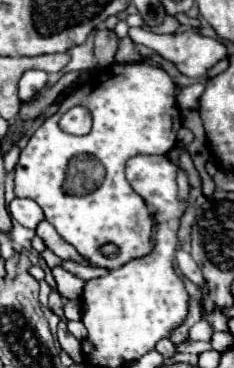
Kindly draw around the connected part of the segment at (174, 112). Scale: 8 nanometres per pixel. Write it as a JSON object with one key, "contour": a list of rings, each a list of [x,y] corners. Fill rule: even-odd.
{"contour":[[[144,61],[114,63],[106,71],[102,71],[94,83],[88,83],[66,95],[60,109],[50,119],[46,119],[44,125],[30,137],[16,163],[16,197],[34,199],[42,207],[46,221],[50,221],[54,229],[78,249],[80,255],[88,257],[92,267],[118,269],[136,257],[148,255],[152,249],[152,213],[148,211],[146,201],[124,179],[122,165],[126,165],[126,161],[138,153],[170,153],[178,145],[180,127],[182,115],[176,103],[176,87],[164,69],[148,65]],[[76,105],[86,107],[92,115],[92,129],[88,135],[68,135],[58,127],[60,117]],[[94,177],[104,179],[100,183],[94,183]],[[108,243],[118,247],[118,255],[106,257],[102,253],[102,247]]]}

